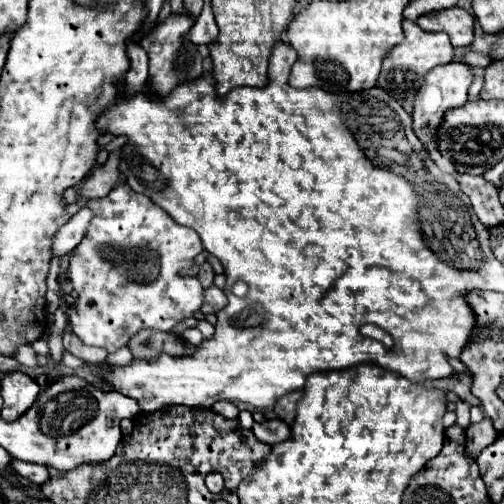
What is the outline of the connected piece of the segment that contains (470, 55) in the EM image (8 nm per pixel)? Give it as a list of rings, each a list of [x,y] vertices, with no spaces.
[[[468,51],[468,53],[466,53],[466,57],[464,57],[464,63],[468,63],[468,65],[472,65],[474,69],[482,71],[482,69],[484,69],[484,67],[490,63],[490,57],[488,57],[488,55],[484,55],[484,53]]]

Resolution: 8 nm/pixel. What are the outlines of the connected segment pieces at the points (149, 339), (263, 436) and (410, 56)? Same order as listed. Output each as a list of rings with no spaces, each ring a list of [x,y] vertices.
[[[138,331],[128,341],[128,349],[132,351],[134,359],[144,359],[144,361],[152,361],[160,353],[166,353],[172,357],[186,355],[182,337],[174,333],[164,333],[164,331]]]
[[[272,419],[272,421],[266,421],[266,423],[254,423],[252,433],[254,433],[262,443],[276,445],[276,443],[282,443],[284,439],[288,439],[290,427],[288,427],[284,421],[280,421],[280,419]]]
[[[404,21],[404,35],[406,35],[406,39],[386,55],[380,77],[378,77],[378,85],[388,95],[392,95],[396,101],[402,101],[406,97],[414,97],[418,93],[420,85],[424,83],[426,73],[438,65],[450,63],[454,57],[454,53],[452,53],[454,49],[450,45],[450,39],[444,33],[428,33],[428,31],[420,29],[416,23]]]

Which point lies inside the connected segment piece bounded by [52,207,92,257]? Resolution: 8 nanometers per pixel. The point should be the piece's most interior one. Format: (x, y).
(68, 238)

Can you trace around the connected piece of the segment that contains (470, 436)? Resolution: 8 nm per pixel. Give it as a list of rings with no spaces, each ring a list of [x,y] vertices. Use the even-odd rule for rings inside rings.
[[[484,419],[476,425],[470,425],[466,429],[466,455],[470,459],[476,459],[480,455],[480,451],[486,449],[488,445],[492,445],[496,439],[498,439],[498,433],[492,427],[490,419]]]

